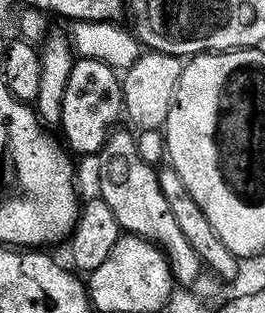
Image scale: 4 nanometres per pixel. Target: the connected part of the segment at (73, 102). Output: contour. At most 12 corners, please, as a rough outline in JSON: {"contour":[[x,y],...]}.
{"contour":[[76,57],[59,121],[76,155],[98,155],[123,113],[123,84]]}

